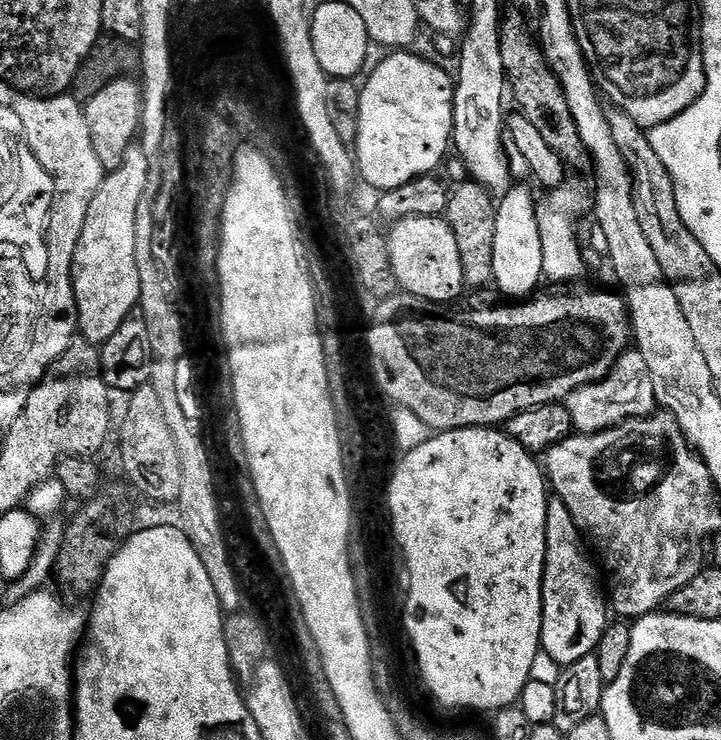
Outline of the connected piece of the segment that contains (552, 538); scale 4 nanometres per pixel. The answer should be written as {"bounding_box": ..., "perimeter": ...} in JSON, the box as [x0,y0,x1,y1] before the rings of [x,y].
{"bounding_box":[540,497,610,668],"perimeter":[[[551,497],[548,501],[547,506],[547,552],[546,552],[546,562],[544,563],[544,574],[543,574],[543,622],[542,622],[542,634],[540,635],[541,649],[547,653],[550,658],[558,662],[562,668],[572,665],[574,662],[578,662],[578,659],[584,658],[591,655],[597,645],[600,644],[601,636],[605,632],[607,625],[610,620],[610,614],[608,611],[608,602],[605,595],[598,590],[598,582],[596,580],[596,572],[598,576],[598,570],[596,570],[591,562],[591,560],[586,556],[584,548],[586,549],[585,541],[583,540],[582,533],[577,530],[577,524],[574,522],[570,515],[568,509],[566,509],[566,504],[560,499]]]}

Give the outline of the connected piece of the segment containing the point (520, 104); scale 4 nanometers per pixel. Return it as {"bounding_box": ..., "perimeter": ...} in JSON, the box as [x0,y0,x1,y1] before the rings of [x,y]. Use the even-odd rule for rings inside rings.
{"bounding_box":[500,13,592,168],"perimeter":[[[512,13],[503,17],[500,26],[502,63],[505,67],[506,84],[510,89],[510,96],[516,99],[518,112],[530,120],[531,125],[542,134],[543,141],[562,164],[576,168],[592,168],[592,158],[578,134],[578,126],[574,126],[574,118],[570,114],[570,106],[566,106],[566,96],[560,88],[560,83],[548,61],[544,59],[543,51],[537,41],[524,33],[524,24],[520,21],[521,13]]]}

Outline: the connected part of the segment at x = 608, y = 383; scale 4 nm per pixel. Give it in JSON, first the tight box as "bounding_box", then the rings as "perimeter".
{"bounding_box":[562,350,658,434],"perimeter":[[[635,350],[623,352],[604,379],[574,390],[562,403],[570,410],[573,429],[580,434],[604,432],[625,423],[626,418],[650,416],[658,408],[654,382],[650,382],[650,370],[646,370],[642,354]]]}

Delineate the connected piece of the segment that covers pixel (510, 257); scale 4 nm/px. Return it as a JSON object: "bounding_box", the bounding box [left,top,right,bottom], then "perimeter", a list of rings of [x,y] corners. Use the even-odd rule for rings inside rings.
{"bounding_box":[492,186,545,298],"perimeter":[[[512,186],[499,197],[494,222],[494,274],[492,284],[504,298],[528,298],[545,279],[542,240],[538,234],[537,201],[524,188]]]}

